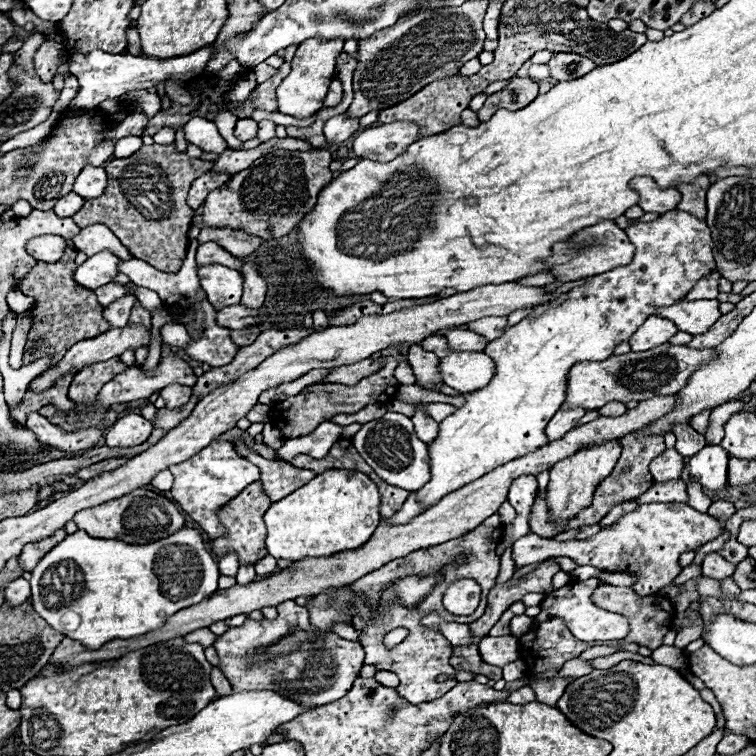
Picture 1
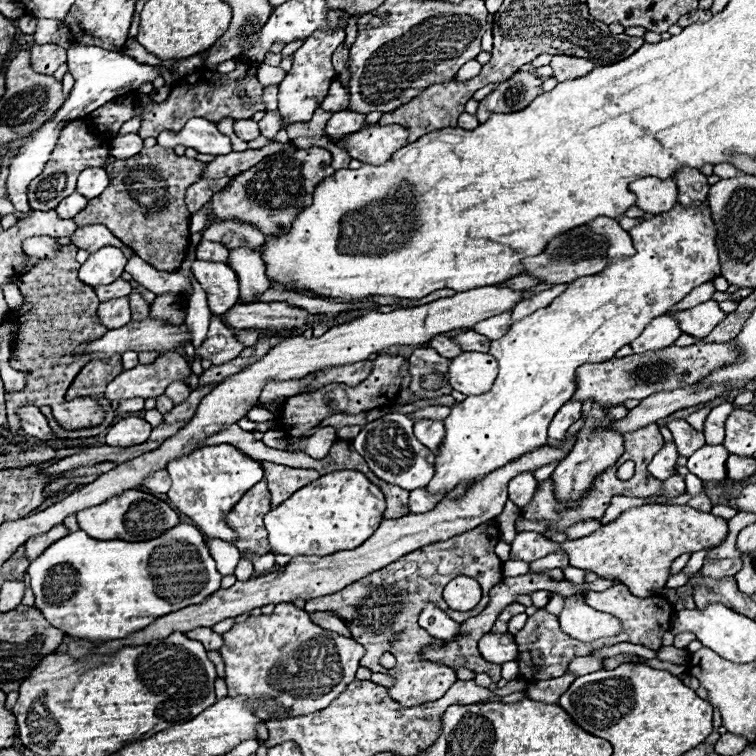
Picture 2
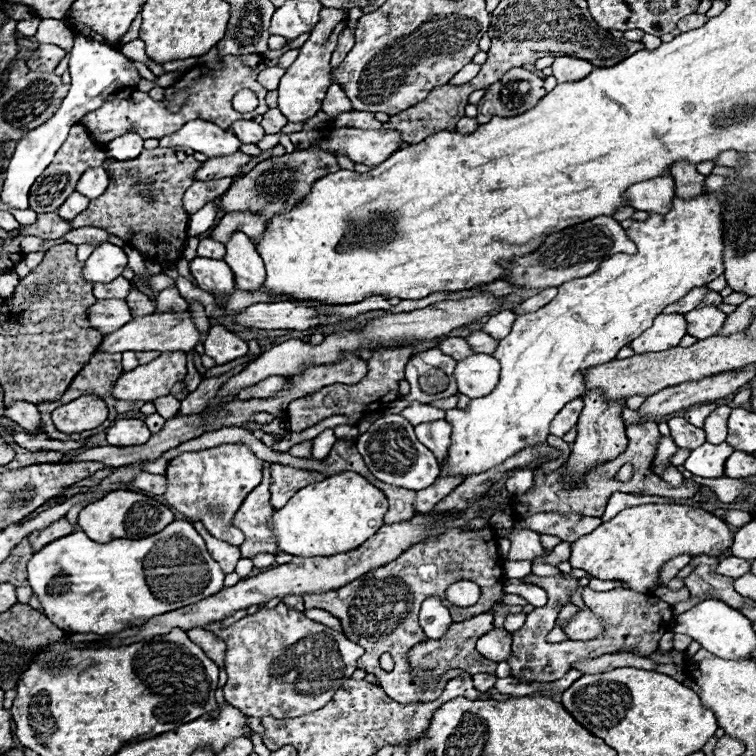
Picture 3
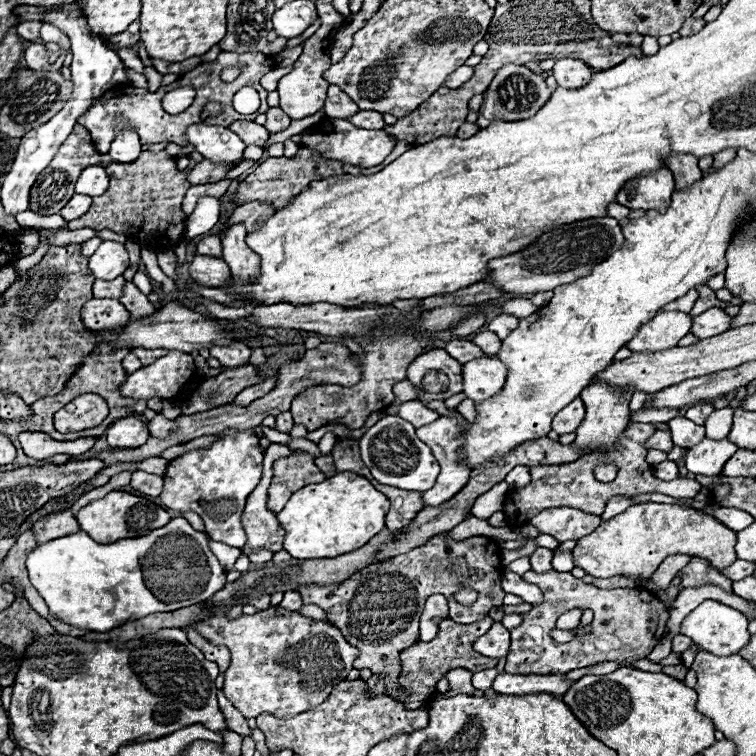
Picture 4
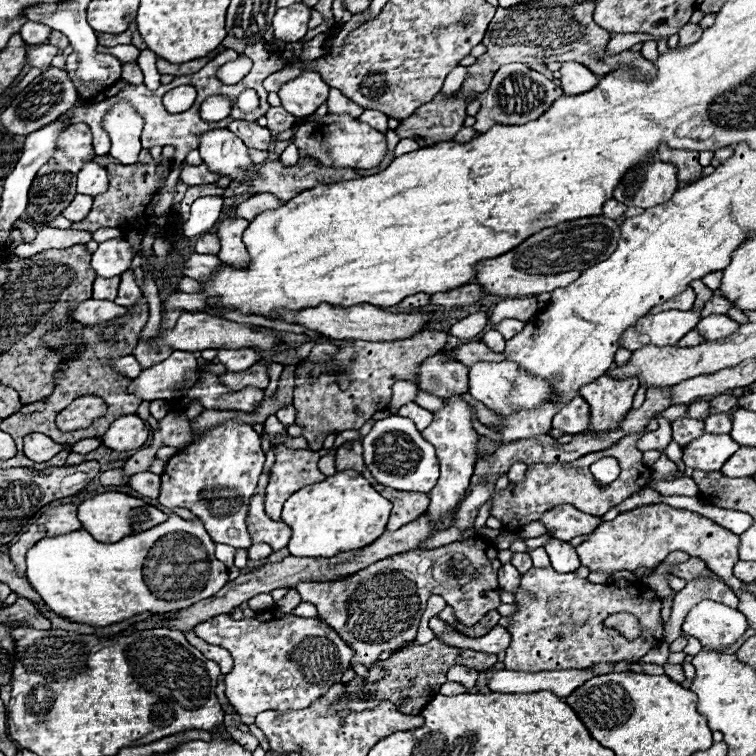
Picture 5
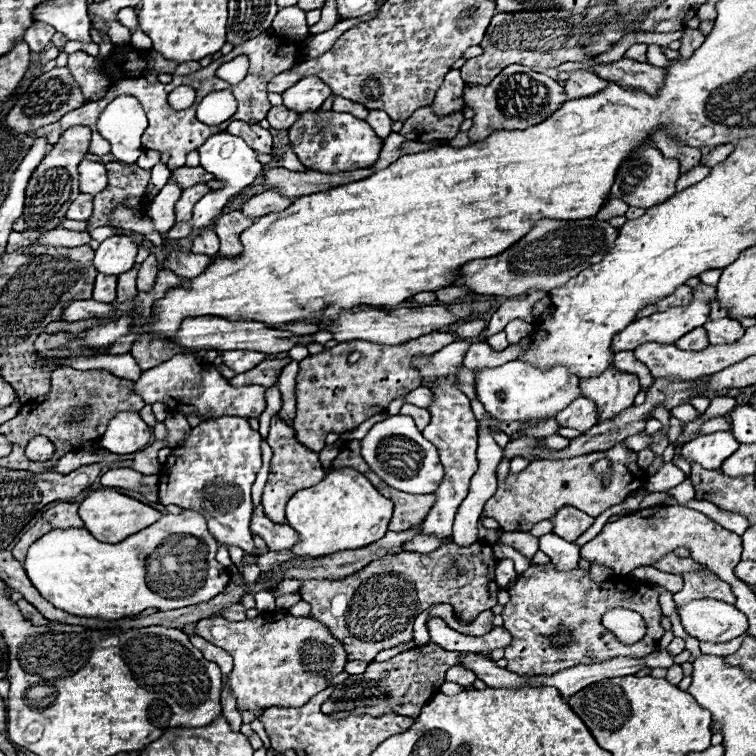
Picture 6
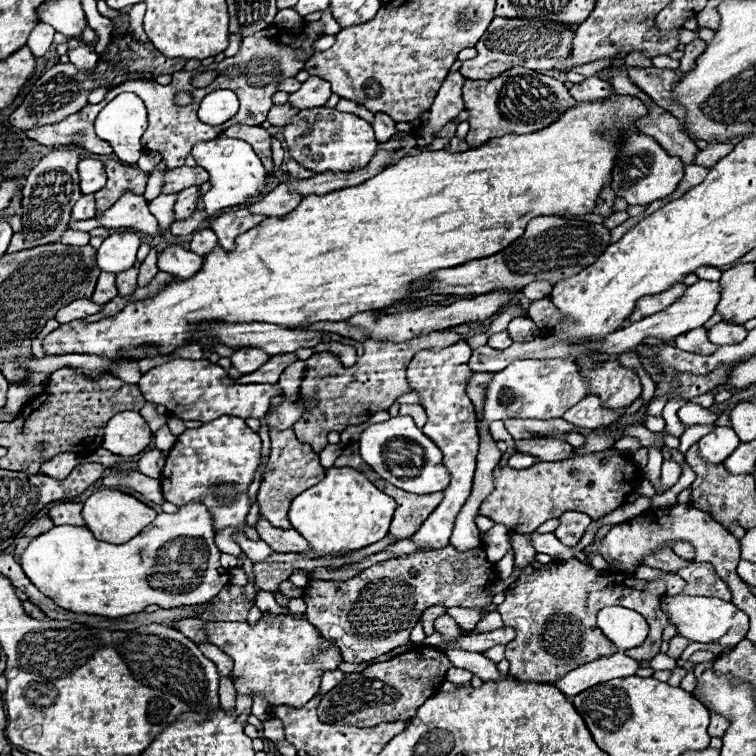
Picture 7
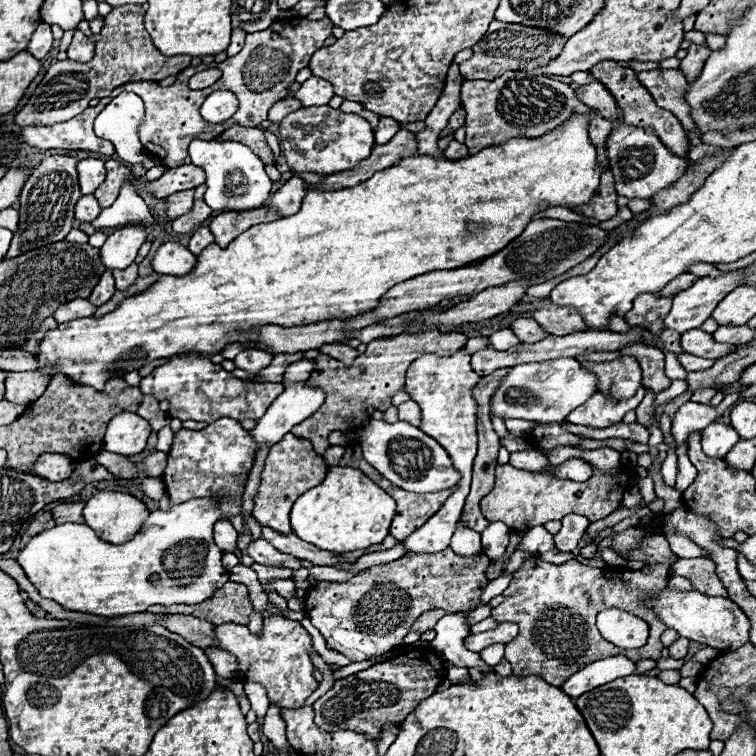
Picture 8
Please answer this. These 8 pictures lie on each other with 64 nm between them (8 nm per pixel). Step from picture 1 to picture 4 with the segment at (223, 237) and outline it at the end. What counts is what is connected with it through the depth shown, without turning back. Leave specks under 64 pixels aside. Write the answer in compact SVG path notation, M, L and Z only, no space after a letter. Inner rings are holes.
M252 202L252 204L242 204L242 206L238 206L238 208L234 210L234 214L230 216L230 220L228 220L226 226L244 222L246 230L252 232L252 230L254 230L254 222L256 222L260 216L262 216L262 218L272 216L274 210L276 210L276 208L272 208L272 204L256 204L256 202Z

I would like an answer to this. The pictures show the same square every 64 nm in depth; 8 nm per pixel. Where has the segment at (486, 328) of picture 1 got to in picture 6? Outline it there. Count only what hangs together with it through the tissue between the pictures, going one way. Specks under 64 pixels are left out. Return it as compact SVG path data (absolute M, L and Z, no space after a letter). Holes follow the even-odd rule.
M516 318L516 320L508 322L504 332L508 334L508 342L514 344L516 340L522 340L522 336L528 336L528 332L532 332L532 322L524 322L524 320Z

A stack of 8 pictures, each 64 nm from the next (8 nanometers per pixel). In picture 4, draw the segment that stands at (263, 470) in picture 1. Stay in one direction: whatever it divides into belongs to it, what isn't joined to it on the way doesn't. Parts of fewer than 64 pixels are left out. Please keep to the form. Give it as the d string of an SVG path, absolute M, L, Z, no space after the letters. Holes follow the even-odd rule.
M298 452L290 456L282 456L274 462L274 476L268 492L268 510L278 514L280 508L288 502L292 492L304 488L304 484L312 484L316 480L324 480L326 476L316 468L312 454Z

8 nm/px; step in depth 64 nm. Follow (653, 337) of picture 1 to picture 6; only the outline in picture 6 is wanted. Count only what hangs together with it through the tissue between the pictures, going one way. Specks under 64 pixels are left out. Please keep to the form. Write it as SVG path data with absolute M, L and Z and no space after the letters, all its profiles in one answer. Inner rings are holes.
M698 284L698 288L692 288L692 300L688 306L672 306L666 312L658 312L640 320L634 320L632 324L628 324L628 328L624 328L622 332L618 332L612 338L612 352L622 352L622 350L634 350L640 344L646 342L658 342L658 344L674 344L680 336L688 334L690 330L698 328L704 324L704 320L708 320L710 316L710 302L716 300L716 288L708 286L708 284Z

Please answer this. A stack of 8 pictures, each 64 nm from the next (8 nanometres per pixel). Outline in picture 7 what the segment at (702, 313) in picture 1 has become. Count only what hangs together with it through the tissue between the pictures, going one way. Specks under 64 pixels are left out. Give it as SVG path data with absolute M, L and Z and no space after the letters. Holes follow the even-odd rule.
M718 322L708 330L708 336L714 344L738 344L740 340L746 340L748 330L740 324L728 324L728 322Z

